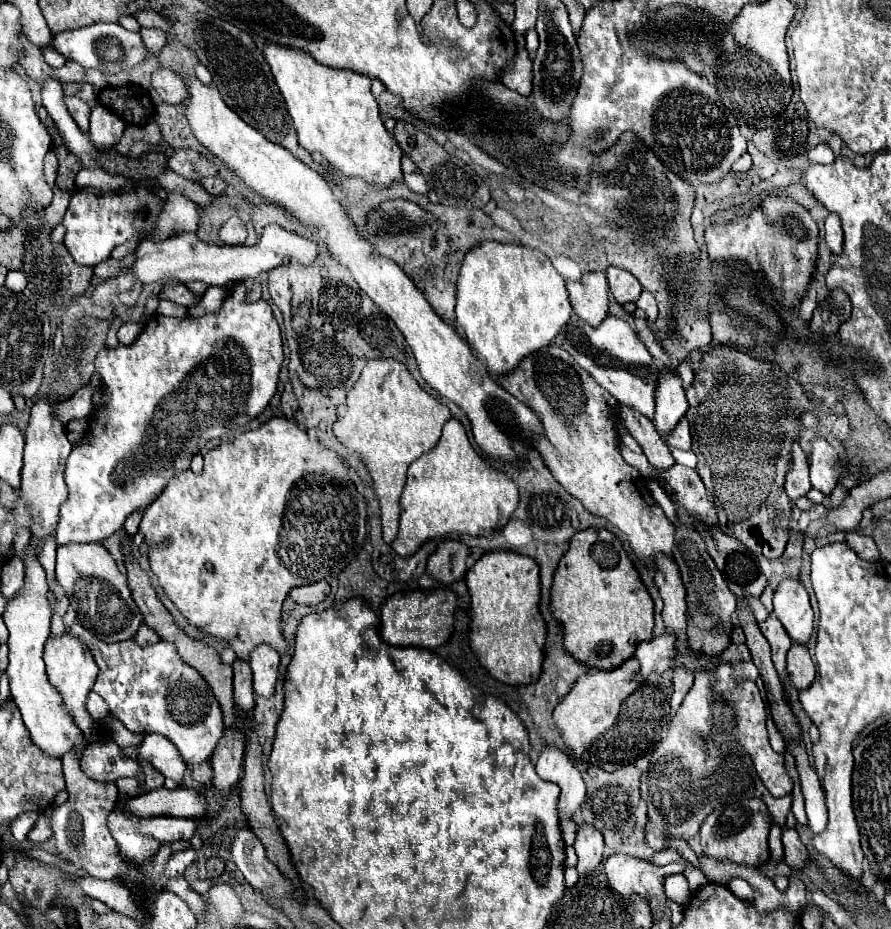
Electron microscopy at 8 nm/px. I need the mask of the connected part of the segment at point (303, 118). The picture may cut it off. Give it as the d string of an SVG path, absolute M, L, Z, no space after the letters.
M267 44L263 56L287 104L299 146L309 154L319 152L345 178L361 178L381 188L403 182L403 150L383 126L379 106L371 94L371 78L353 70L321 66L309 54L287 46Z

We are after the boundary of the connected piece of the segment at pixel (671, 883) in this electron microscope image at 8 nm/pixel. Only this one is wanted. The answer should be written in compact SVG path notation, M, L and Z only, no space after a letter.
M673 874L668 876L667 880L665 880L665 894L667 894L667 898L669 898L671 902L683 904L685 898L691 894L685 876L683 874Z

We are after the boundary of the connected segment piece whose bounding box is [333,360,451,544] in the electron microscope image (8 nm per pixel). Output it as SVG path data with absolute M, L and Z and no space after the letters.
M371 360L353 390L347 394L347 410L333 424L337 440L361 458L381 506L383 540L391 544L399 528L399 496L405 486L405 472L421 454L435 448L443 424L451 418L449 408L429 396L407 372L405 364L395 360Z

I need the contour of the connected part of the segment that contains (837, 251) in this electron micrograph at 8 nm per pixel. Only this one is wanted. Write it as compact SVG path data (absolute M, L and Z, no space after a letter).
M829 214L825 220L825 240L827 240L827 246L831 248L831 252L835 256L841 256L841 252L843 252L843 228L841 228L841 220L837 214Z

